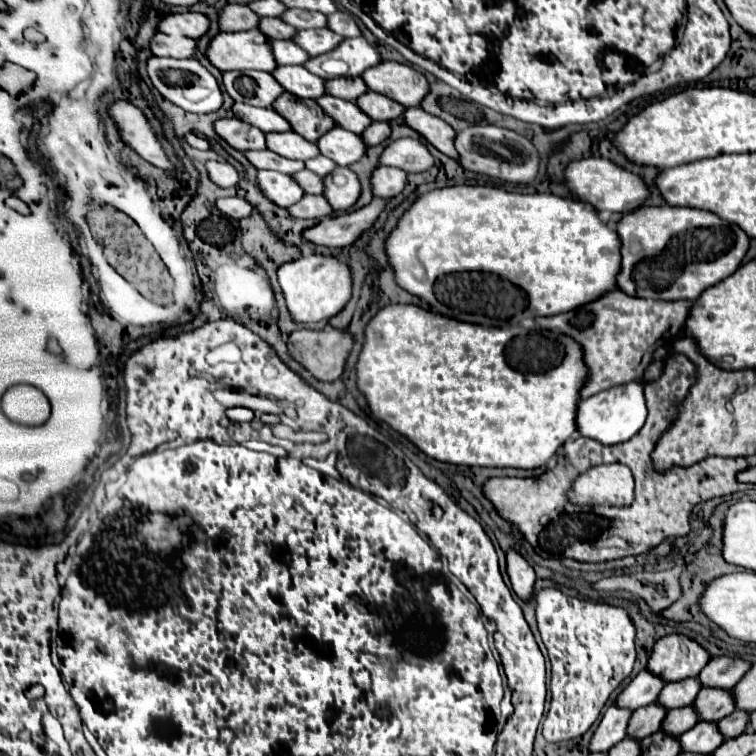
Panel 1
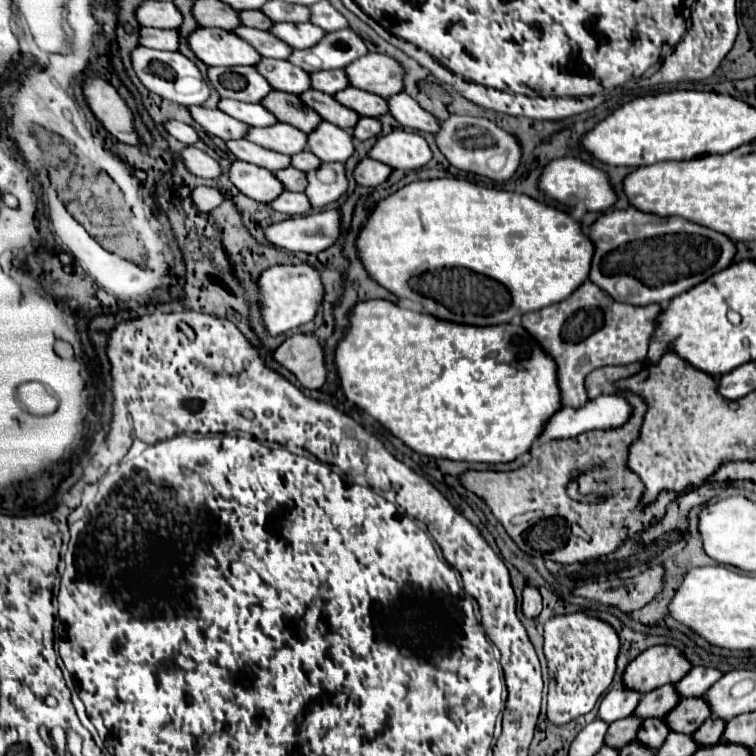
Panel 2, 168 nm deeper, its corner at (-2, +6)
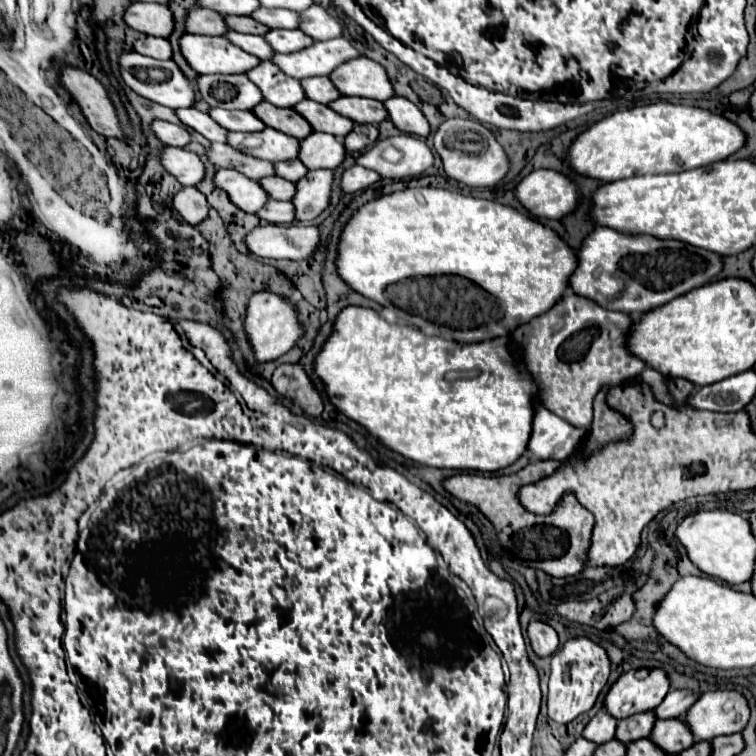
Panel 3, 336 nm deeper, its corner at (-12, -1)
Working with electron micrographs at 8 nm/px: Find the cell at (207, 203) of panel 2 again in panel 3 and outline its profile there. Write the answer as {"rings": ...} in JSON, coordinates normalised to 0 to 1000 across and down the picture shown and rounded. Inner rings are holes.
{"rings":[[[238,249],[228,265],[230,278],[241,286],[243,294],[249,296],[259,296],[267,294],[267,288],[275,280],[275,270],[270,257],[265,257],[259,249]]]}

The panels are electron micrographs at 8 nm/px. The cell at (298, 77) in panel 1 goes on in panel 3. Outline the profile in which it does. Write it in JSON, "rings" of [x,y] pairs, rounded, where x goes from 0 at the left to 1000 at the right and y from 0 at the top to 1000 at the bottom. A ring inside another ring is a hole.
{"rings":[[[344,82],[339,90],[328,93],[325,101],[344,116],[352,135],[368,143],[386,143],[405,130],[394,106],[381,103],[360,82]]]}

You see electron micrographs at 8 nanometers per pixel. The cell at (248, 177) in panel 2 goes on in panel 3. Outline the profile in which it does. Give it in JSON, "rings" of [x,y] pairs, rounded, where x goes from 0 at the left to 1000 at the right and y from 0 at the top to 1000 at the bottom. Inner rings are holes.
{"rings":[[[288,225],[283,230],[283,246],[296,251],[302,257],[302,265],[323,280],[336,283],[354,265],[349,259],[349,251],[344,251],[344,243],[339,238],[323,235],[312,225]]]}

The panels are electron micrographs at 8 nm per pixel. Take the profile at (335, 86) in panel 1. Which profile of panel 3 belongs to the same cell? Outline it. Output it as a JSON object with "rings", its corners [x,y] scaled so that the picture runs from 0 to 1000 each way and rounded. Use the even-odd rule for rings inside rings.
{"rings":[[[429,101],[402,103],[397,111],[405,122],[405,130],[410,130],[410,132],[437,138],[444,130],[450,130],[450,122],[442,119],[439,108],[434,108],[434,103],[429,103]]]}

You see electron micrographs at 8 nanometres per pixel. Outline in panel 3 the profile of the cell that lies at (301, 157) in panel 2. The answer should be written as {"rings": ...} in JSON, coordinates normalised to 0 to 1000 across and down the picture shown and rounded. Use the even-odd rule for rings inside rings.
{"rings":[[[378,212],[378,214],[362,217],[362,230],[384,241],[392,241],[392,235],[399,235],[405,228],[407,222],[402,222],[402,217],[397,217],[394,212]]]}

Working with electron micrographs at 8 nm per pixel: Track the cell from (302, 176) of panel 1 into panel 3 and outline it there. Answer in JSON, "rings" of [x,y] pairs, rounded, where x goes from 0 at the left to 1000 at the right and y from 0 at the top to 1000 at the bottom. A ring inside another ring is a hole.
{"rings":[[[352,233],[344,235],[341,243],[347,246],[347,251],[354,257],[354,262],[360,259],[362,265],[386,265],[389,257],[389,243],[370,235],[370,233]]]}

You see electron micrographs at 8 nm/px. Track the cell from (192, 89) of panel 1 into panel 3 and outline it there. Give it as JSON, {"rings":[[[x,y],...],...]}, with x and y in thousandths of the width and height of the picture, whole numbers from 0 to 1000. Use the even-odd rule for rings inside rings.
{"rings":[[[164,69],[156,79],[156,90],[161,98],[161,106],[185,127],[209,135],[214,140],[222,140],[228,146],[233,143],[249,143],[257,135],[257,116],[254,111],[246,106],[246,101],[238,95],[238,90],[230,85],[230,79],[204,79],[180,69]],[[196,114],[214,114],[214,119],[196,119]]]}

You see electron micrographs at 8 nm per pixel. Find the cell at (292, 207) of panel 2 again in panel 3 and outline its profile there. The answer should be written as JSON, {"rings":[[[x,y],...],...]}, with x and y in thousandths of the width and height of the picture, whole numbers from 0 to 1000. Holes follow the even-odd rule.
{"rings":[[[354,265],[341,280],[339,286],[344,291],[360,294],[360,296],[389,296],[389,283],[386,283],[386,270],[384,267],[365,267],[365,265]]]}

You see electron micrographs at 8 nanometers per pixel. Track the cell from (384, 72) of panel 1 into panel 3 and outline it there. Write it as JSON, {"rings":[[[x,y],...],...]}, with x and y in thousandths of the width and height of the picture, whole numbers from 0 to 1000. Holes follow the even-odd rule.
{"rings":[[[481,74],[450,85],[434,103],[452,127],[479,127],[508,135],[521,124],[511,93]]]}

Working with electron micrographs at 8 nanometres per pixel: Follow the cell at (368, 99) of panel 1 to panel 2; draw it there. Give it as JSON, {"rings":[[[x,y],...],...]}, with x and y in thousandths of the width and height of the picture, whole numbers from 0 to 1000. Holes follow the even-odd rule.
{"rings":[[[458,115],[442,128],[481,155],[505,155],[513,149],[513,134],[508,128],[500,128],[495,123],[487,123],[471,115]]]}

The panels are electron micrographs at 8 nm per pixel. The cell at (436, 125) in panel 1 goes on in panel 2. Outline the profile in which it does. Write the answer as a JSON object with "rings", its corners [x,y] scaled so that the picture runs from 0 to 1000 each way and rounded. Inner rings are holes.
{"rings":[[[526,123],[513,131],[513,139],[516,139],[516,149],[532,168],[542,168],[563,176],[579,176],[582,157],[563,149],[542,126]]]}

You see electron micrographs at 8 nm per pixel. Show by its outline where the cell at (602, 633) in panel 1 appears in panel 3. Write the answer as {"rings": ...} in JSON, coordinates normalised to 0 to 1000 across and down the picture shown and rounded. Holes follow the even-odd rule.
{"rings":[[[767,841],[743,852],[743,857],[730,868],[730,889],[725,899],[725,923],[722,923],[725,950],[730,950],[738,958],[751,958],[765,944],[780,939],[783,931],[788,929],[788,921],[802,907],[804,892],[807,892],[804,865],[786,847]]]}

